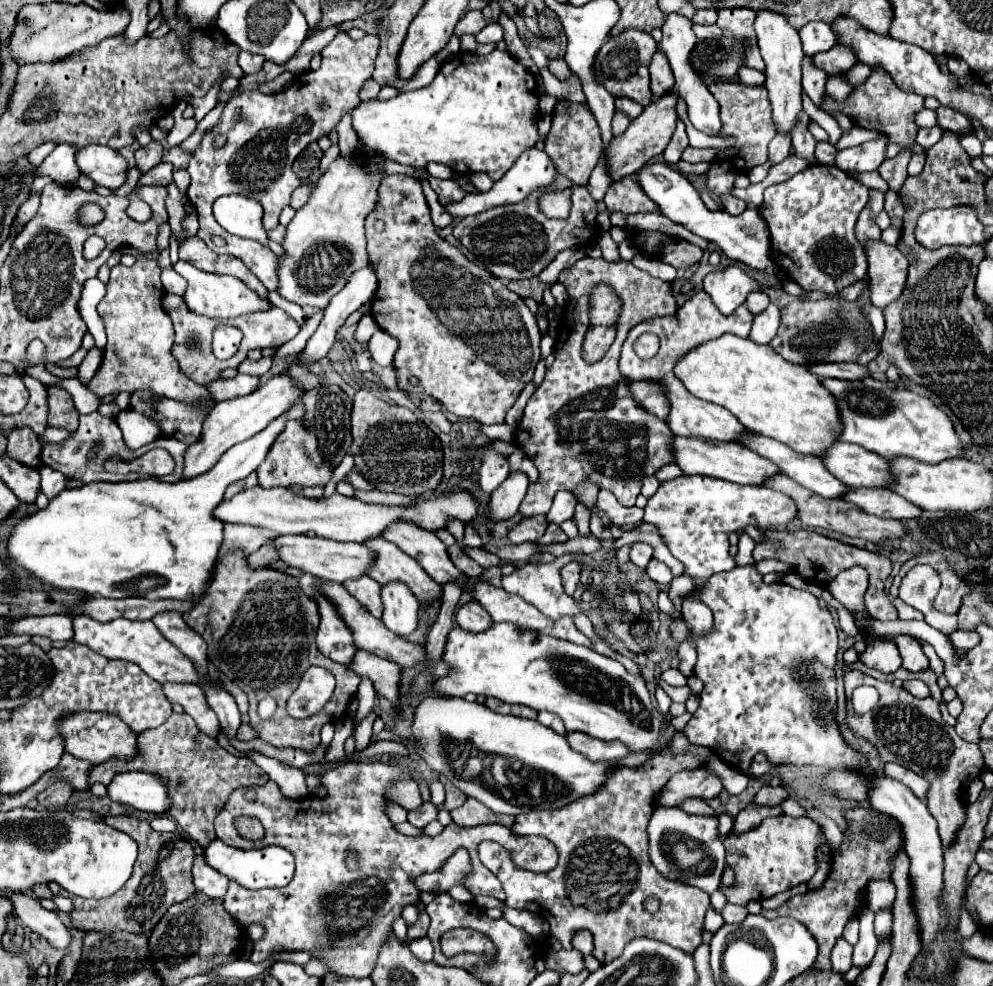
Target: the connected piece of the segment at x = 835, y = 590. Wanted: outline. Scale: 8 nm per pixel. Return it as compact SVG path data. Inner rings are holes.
M860 566L848 568L824 588L850 612L856 612L858 618L868 618L864 610L864 592L868 588L868 572L864 568Z

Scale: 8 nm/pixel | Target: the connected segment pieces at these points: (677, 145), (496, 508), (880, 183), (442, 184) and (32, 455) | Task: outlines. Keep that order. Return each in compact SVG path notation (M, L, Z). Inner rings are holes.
M678 120L678 126L676 126L676 132L672 135L672 138L663 152L663 158L668 164L676 164L684 152L684 148L688 146L688 136L686 136L686 128L684 128L684 122Z
M514 472L510 474L490 496L488 502L488 518L498 518L498 520L508 520L512 518L518 508L520 502L526 496L526 488L528 488L530 480L526 474L522 472Z
M877 171L859 174L852 174L852 172L850 172L850 176L852 176L852 178L856 178L856 180L860 180L860 182L866 185L868 188L877 189L884 193L886 193L889 189L887 182L882 179Z
M430 178L430 186L434 188L434 192L438 194L440 202L452 202L452 200L462 200L466 194L464 190L460 190L460 186L456 186L456 180L438 180L438 178Z
M18 428L8 434L6 454L16 462L38 468L40 466L40 448L42 446L30 428Z

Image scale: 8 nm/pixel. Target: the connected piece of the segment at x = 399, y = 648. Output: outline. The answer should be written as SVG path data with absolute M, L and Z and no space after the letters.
M302 574L300 576L300 590L304 590L304 594L308 594L308 598L312 598L312 600L316 600L316 596L322 594L322 596L326 596L336 606L340 618L344 620L344 624L352 632L354 644L356 644L358 650L372 652L372 654L376 654L376 656L380 656L384 660L392 660L392 662L396 662L400 666L408 666L408 668L410 666L422 666L426 662L422 646L410 644L404 638L392 634L392 630L388 630L380 618L374 618L372 614L368 614L368 610L364 610L364 606L360 606L360 602L352 594L348 594L348 590L342 584L322 580L322 578L316 578L312 574Z

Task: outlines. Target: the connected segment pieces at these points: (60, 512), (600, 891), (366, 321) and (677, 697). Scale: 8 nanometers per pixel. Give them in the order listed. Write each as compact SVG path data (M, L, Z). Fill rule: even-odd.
M304 398L288 414L270 422L260 434L232 446L216 466L196 478L186 478L176 484L166 484L156 478L134 480L134 482L90 482L82 488L62 490L56 498L50 498L48 506L28 514L16 522L12 534L8 538L8 554L16 566L26 570L32 578L42 584L48 584L58 590L74 590L86 596L104 596L104 598L126 598L138 596L148 600L160 598L196 598L206 594L206 582L210 578L210 570L216 564L218 550L222 546L224 530L222 522L214 518L214 508L220 504L224 490L228 484L246 478L254 472L260 462L268 456L272 442L284 430L288 420L304 418Z
M674 734L670 744L658 754L658 758L648 760L642 766L628 768L620 766L608 772L604 786L596 790L596 794L588 794L586 798L578 798L576 802L570 802L568 806L560 810L548 810L548 812L538 812L530 810L526 814L516 816L516 822L512 826L512 832L516 836L544 836L548 838L560 854L556 870L550 870L548 874L534 874L528 870L520 870L512 864L508 858L506 850L502 846L496 846L496 842L482 842L478 846L478 854L482 864L492 870L496 876L500 876L502 888L506 892L506 904L516 910L528 910L534 914L544 915L546 922L550 922L550 934L554 936L565 950L573 949L571 940L574 932L578 930L590 930L594 936L594 956L602 962L608 964L616 960L624 946L632 938L652 938L660 942L668 942L674 948L680 948L684 952L694 952L700 942L702 942L702 924L704 924L704 914L706 908L710 906L708 894L702 890L696 890L694 886L686 886L682 882L672 882L664 878L650 862L648 858L648 820L652 814L652 802L654 794L664 788L664 784L680 770L684 768L696 768L706 762L706 758L712 752L704 746L696 746L686 740L686 736ZM646 896L658 896L662 906L656 914L648 914L642 908L642 900Z
M366 315L357 323L355 339L360 344L367 343L378 328L378 324L376 324L376 321L374 322L374 317L372 315Z
M660 682L660 686L664 688L664 692L672 698L672 702L686 702L688 700L688 696L690 696L690 686L680 686L680 688L676 688L676 686L670 686L670 684L666 684L666 682Z

